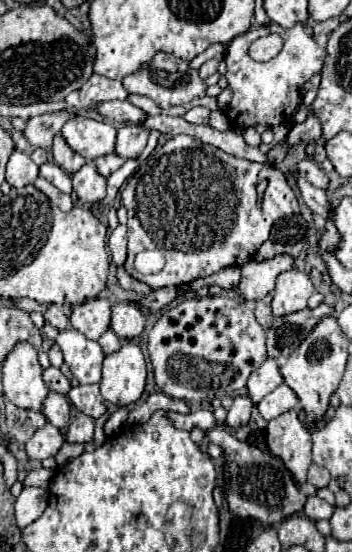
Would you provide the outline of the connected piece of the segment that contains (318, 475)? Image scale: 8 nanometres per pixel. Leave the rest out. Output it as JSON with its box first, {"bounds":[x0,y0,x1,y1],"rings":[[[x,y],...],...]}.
{"bounds":[307,464,329,488],"rings":[[[311,464],[309,466],[309,472],[307,472],[307,480],[313,484],[313,486],[317,486],[317,488],[325,488],[327,486],[327,482],[329,482],[329,472],[325,470],[325,468],[321,468],[321,466],[317,466],[317,464]]]}

